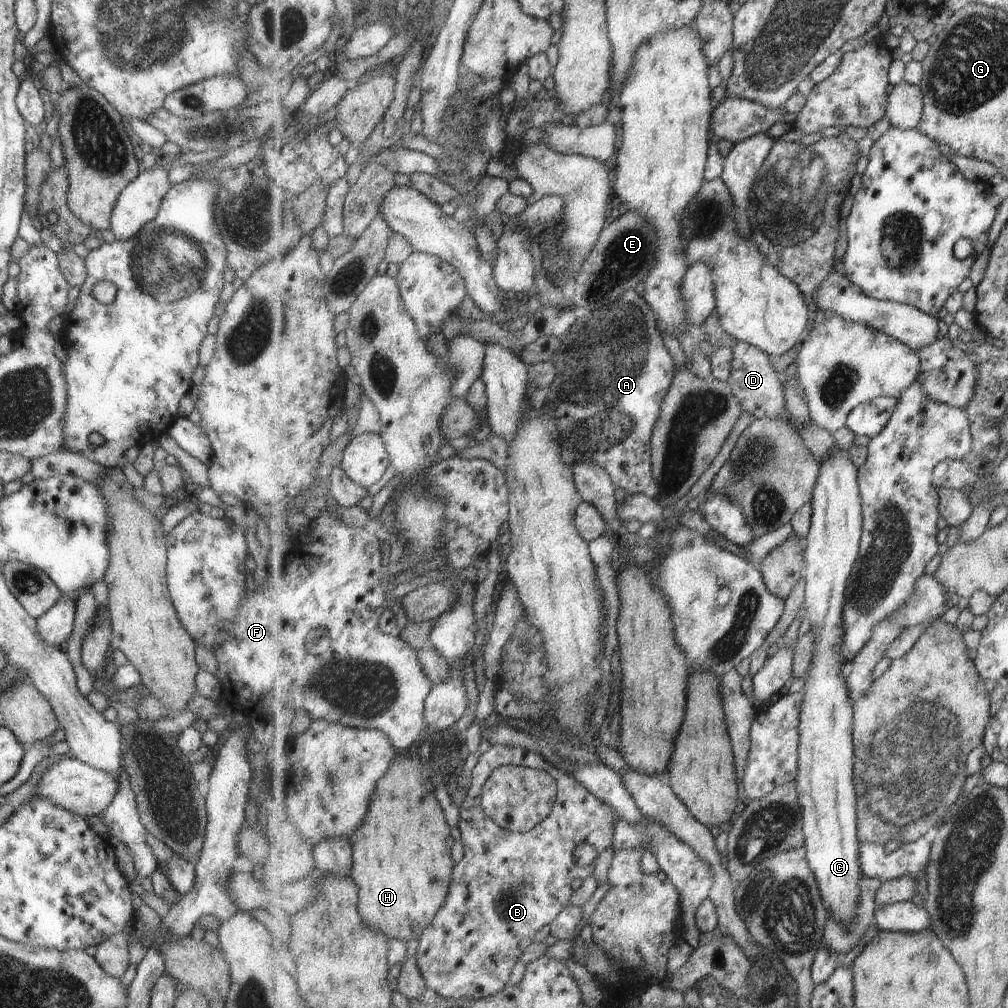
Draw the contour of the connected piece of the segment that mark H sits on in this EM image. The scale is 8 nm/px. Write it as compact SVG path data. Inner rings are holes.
M399 753L387 778L379 782L371 798L371 810L367 812L363 826L355 830L349 839L352 843L353 868L352 879L358 886L359 898L358 911L366 925L374 929L383 930L389 938L409 942L420 937L443 908L449 894L452 878L454 876L454 858L451 838L451 827L445 820L443 808L435 798L435 788L431 786L429 778L423 776L424 766L421 766L421 756L412 756L409 753Z

